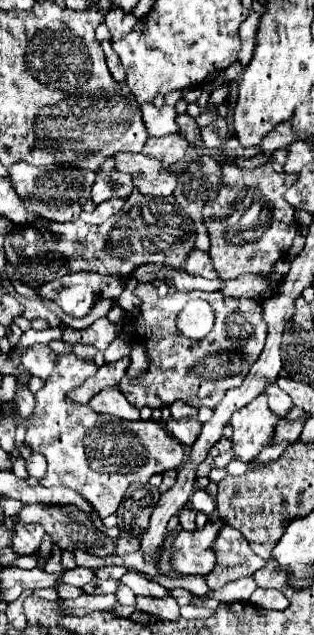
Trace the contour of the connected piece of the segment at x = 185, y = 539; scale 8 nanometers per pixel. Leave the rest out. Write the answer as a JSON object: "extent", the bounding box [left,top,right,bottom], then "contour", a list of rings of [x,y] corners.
{"extent":[170,520,224,576],"contour":[[[210,520],[202,530],[178,532],[170,546],[172,572],[178,576],[210,574],[216,564],[216,556],[212,554],[212,538],[216,538],[216,530],[220,530],[222,524],[224,522]]]}

